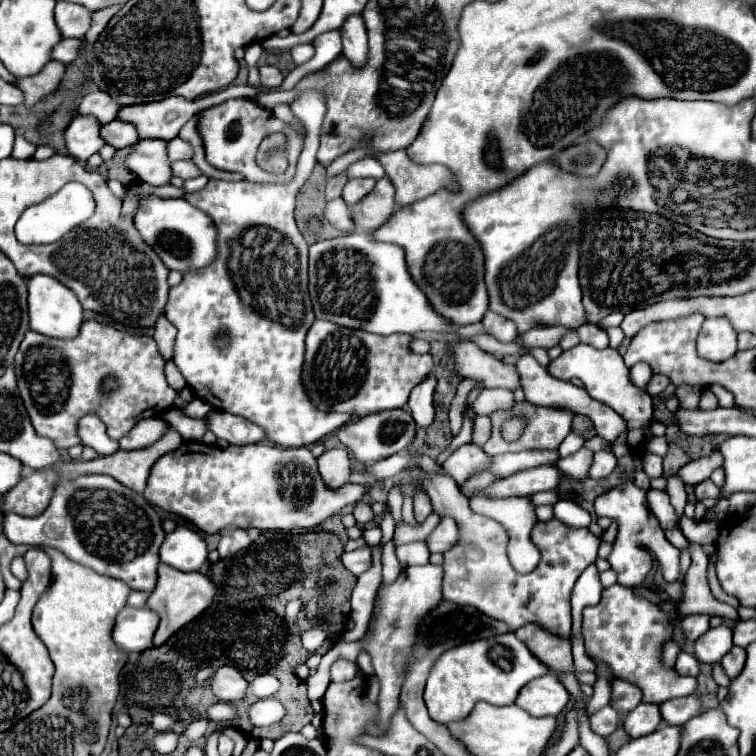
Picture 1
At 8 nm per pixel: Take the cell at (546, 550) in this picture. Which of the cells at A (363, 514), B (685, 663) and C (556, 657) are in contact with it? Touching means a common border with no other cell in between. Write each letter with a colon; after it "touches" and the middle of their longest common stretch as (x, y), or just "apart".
A: apart
B: apart
C: touches (543, 627)

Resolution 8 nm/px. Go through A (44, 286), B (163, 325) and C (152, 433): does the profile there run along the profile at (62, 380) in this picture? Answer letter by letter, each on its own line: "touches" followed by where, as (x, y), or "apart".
A: touches (56, 337)
B: touches (158, 348)
C: touches (137, 422)

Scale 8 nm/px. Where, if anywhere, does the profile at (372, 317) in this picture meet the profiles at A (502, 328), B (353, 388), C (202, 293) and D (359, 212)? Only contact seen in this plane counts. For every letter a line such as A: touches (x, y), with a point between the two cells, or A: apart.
A: touches (484, 326)
B: touches (362, 329)
C: touches (308, 283)
D: touches (362, 231)

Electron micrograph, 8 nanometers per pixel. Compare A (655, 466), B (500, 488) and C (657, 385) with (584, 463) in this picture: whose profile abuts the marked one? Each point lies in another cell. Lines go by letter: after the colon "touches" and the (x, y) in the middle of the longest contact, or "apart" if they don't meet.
A: apart
B: touches (559, 469)
C: apart

